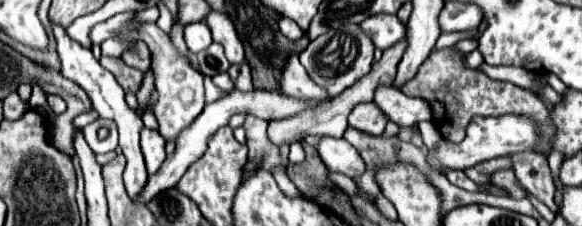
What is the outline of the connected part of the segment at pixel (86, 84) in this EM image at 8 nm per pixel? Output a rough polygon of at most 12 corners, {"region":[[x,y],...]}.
{"region":[[53,23],[61,75],[119,129],[123,183],[135,201],[147,183],[141,117],[115,77]]}

